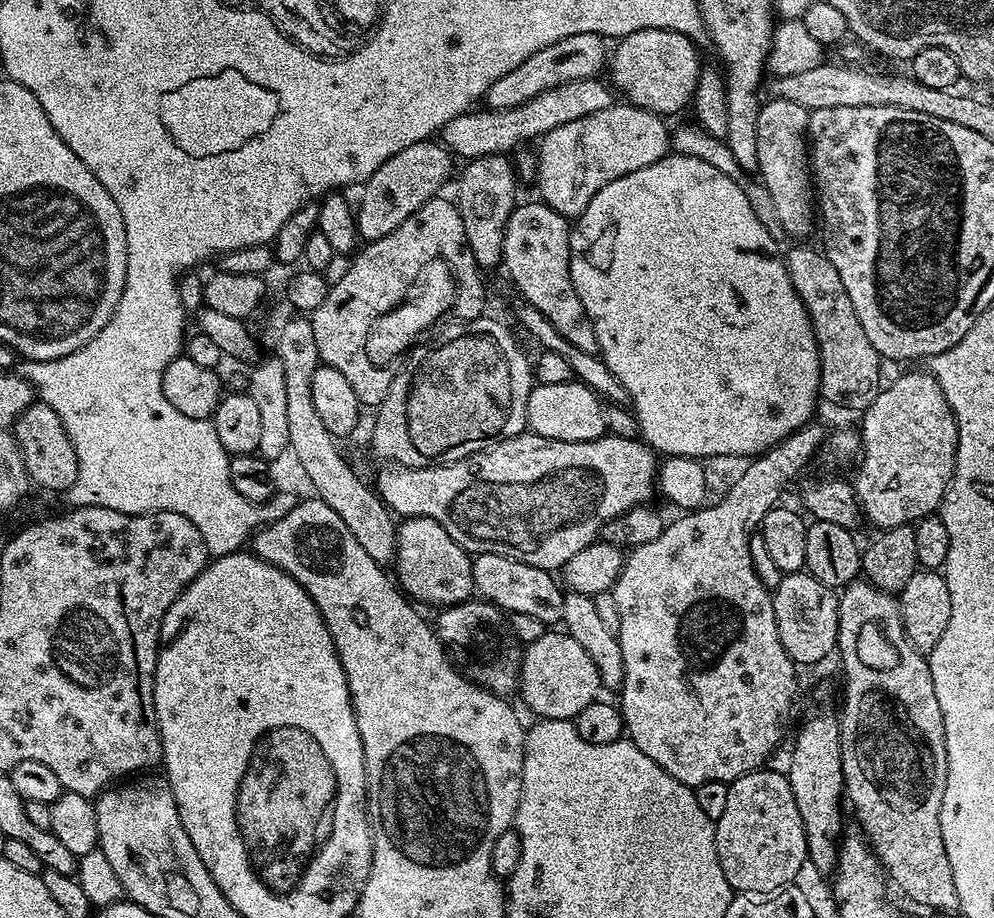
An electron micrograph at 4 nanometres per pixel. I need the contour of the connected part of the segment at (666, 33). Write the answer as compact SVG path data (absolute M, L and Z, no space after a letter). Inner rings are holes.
M665 28L638 30L629 36L619 37L616 49L611 49L606 64L610 83L625 101L635 108L650 110L655 116L671 118L675 112L687 109L700 81L702 61L697 45L686 34Z

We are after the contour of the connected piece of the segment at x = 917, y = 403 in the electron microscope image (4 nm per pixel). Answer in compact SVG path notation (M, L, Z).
M931 371L908 372L905 376L898 377L889 388L888 385L881 387L872 405L864 409L862 419L864 421L858 424L860 434L858 461L860 460L860 469L856 472L854 487L866 520L869 520L876 527L876 530L883 530L885 528L893 528L894 526L902 526L903 524L915 525L916 521L933 515L939 509L941 502L944 501L946 490L952 485L952 475L954 474L954 466L956 465L956 419L946 402L946 394L942 394L942 390L938 386L936 379L932 376Z

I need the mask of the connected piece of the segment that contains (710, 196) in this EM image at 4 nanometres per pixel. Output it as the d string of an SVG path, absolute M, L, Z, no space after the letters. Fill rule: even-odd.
M679 154L664 156L650 166L642 166L642 170L634 170L634 174L626 174L622 178L610 182L610 186L602 186L602 190L598 190L598 194L594 194L594 198L590 198L586 210L582 210L582 214L575 217L570 231L572 234L570 238L570 278L574 282L574 290L578 290L578 298L582 298L582 306L594 326L594 334L598 338L600 347L598 355L606 362L606 366L610 366L610 374L614 374L614 378L618 378L618 382L622 382L622 386L626 386L631 411L640 423L640 436L643 443L647 444L649 448L664 456L695 456L697 458L748 456L747 458L759 458L774 448L778 442L782 442L787 436L794 434L794 430L798 430L803 424L807 424L813 419L812 411L815 410L816 400L818 401L820 396L820 355L812 323L806 314L806 306L802 306L802 298L798 298L798 294L794 290L794 282L790 282L787 263L781 257L779 260L778 257L771 256L771 252L776 248L775 242L772 241L775 240L773 233L769 232L768 227L760 221L744 191L729 176L722 174L722 170L710 166L710 162L702 162L702 158Z

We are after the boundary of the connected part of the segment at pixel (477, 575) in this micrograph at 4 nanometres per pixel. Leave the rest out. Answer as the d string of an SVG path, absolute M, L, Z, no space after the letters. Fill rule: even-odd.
M493 552L479 553L472 561L472 587L477 597L483 598L490 604L495 604L505 614L530 614L530 618L538 618L546 626L556 626L562 621L562 602L565 589L561 581L556 580L551 571L538 566L530 566L526 562L516 560L513 556L503 556Z

